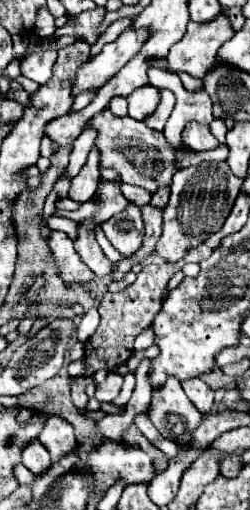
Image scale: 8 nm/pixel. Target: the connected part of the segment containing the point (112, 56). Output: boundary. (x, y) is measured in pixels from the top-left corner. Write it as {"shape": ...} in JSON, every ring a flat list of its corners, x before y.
{"shape":[[127,29,119,39,107,43,99,55,91,57,87,63,83,63,83,67,79,67,73,83,73,95,101,89,139,51,143,39,147,39,147,31]]}

